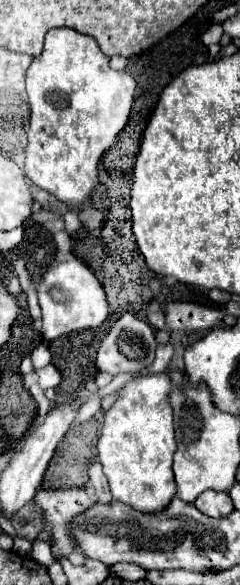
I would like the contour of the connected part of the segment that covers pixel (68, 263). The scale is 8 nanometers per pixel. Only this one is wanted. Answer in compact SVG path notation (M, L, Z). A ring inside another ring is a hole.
M66 257L42 277L42 283L38 287L38 299L42 307L42 335L46 341L74 331L96 329L104 323L110 311L104 285L78 257Z

